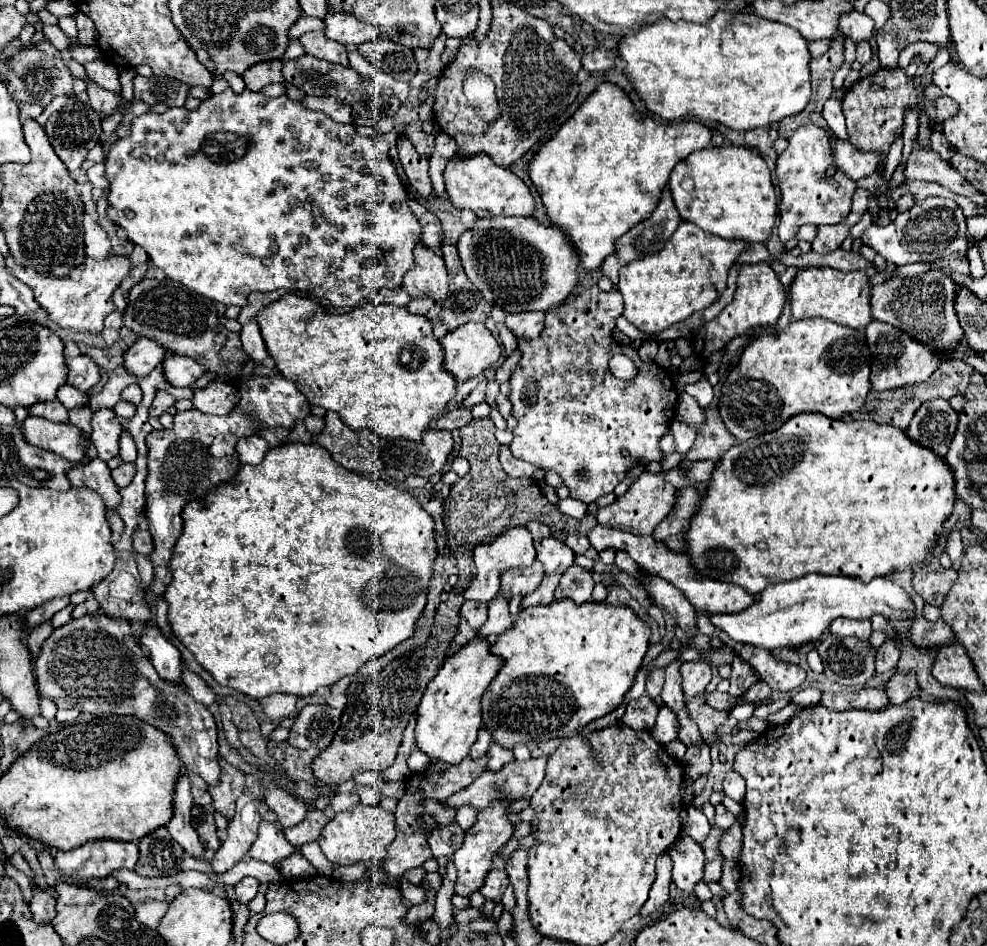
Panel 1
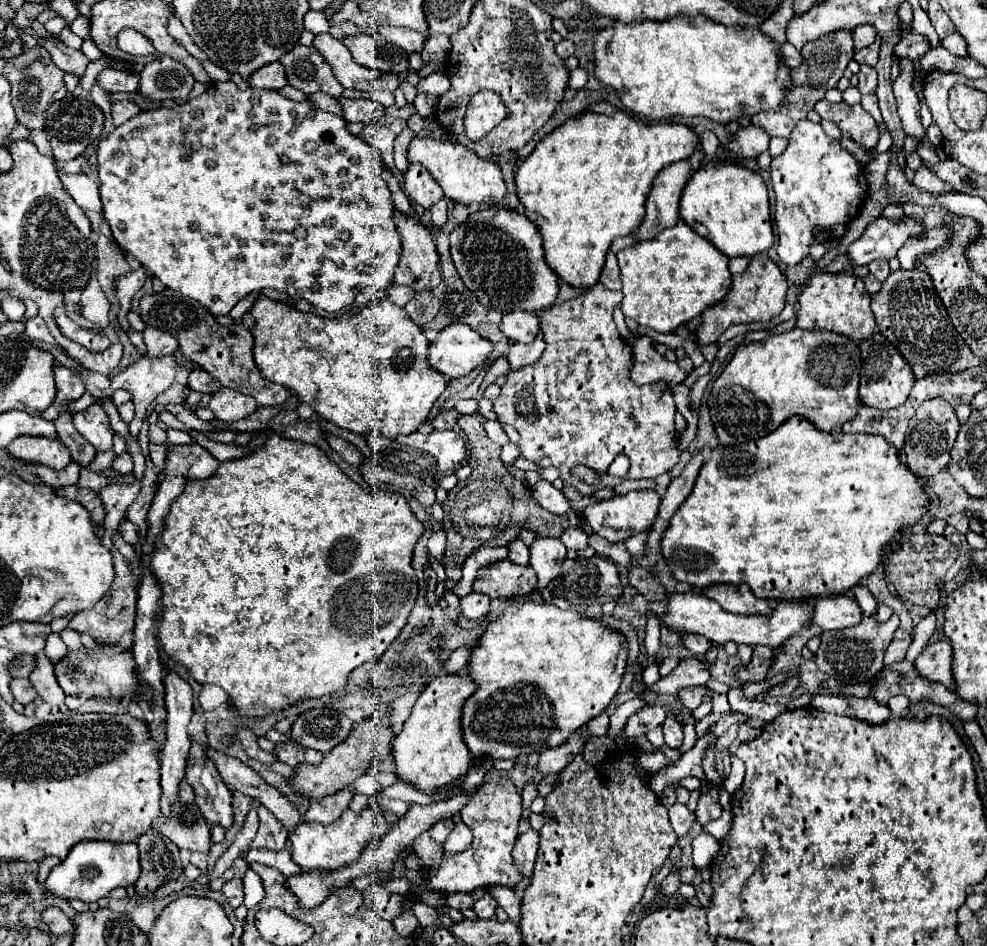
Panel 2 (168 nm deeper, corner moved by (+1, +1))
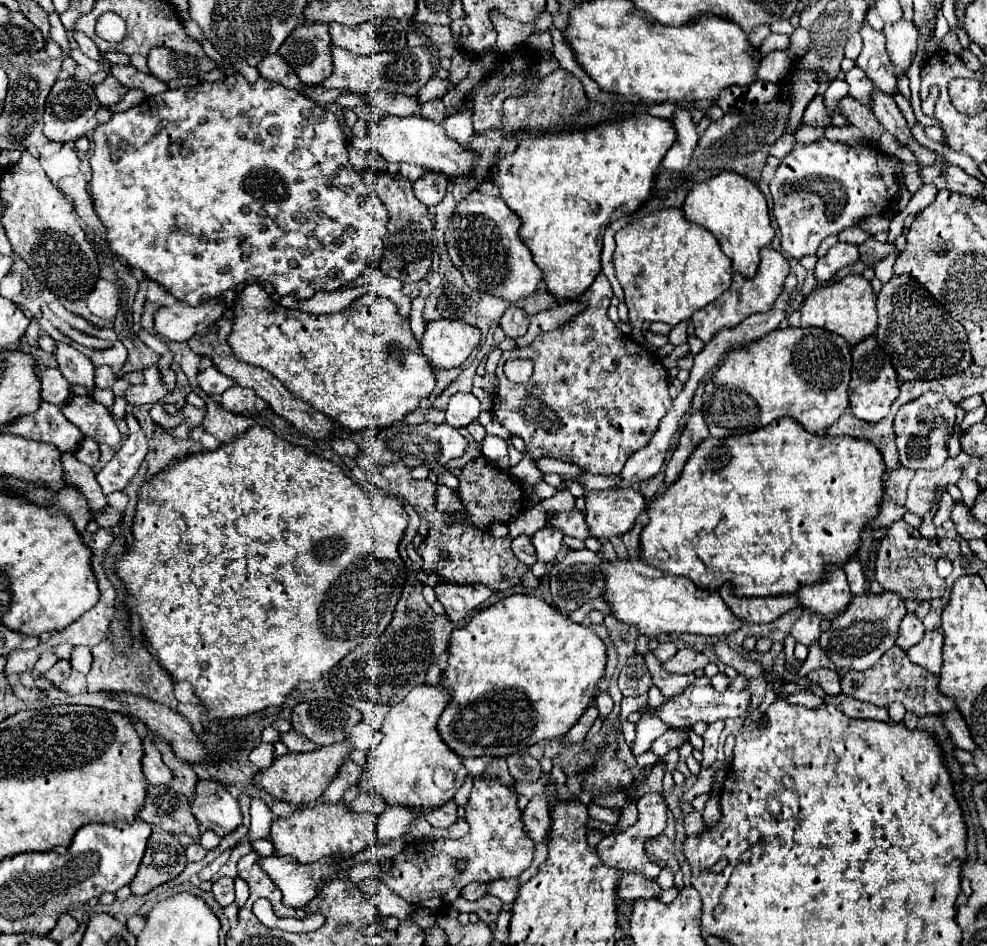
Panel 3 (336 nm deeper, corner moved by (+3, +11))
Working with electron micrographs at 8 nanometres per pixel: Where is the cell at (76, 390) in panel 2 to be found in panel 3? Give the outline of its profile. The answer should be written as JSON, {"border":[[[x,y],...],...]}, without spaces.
{"border":[[[42,368],[38,370],[40,376],[40,396],[44,402],[52,404],[64,404],[70,396],[70,384],[60,374],[58,368]]]}

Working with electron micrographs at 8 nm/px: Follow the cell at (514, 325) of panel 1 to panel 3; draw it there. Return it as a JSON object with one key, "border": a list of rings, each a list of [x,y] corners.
{"border":[[[508,306],[504,316],[500,318],[500,328],[504,330],[504,334],[508,338],[520,338],[526,334],[528,328],[528,316],[524,310],[516,308],[516,306]]]}

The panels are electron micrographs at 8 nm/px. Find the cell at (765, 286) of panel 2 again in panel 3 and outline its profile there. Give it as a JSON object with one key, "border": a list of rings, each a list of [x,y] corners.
{"border":[[[764,248],[760,252],[760,266],[758,266],[758,272],[752,280],[746,280],[742,278],[740,274],[734,274],[732,278],[732,286],[714,302],[714,304],[708,304],[706,308],[702,308],[702,312],[694,312],[692,316],[692,322],[696,326],[696,336],[702,340],[702,342],[708,342],[714,338],[714,334],[722,328],[734,328],[734,324],[740,324],[746,316],[750,314],[756,314],[756,312],[766,312],[766,308],[770,308],[770,304],[774,304],[774,300],[782,294],[784,290],[784,280],[790,272],[790,266],[788,266],[788,260],[784,258],[784,254],[780,254],[778,250],[774,248]]]}

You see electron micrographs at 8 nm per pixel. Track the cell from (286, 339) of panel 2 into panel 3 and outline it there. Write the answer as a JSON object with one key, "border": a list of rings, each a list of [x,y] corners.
{"border":[[[248,284],[232,306],[234,326],[228,336],[228,344],[234,356],[246,364],[260,366],[276,376],[294,396],[306,400],[318,412],[326,414],[340,426],[356,432],[362,428],[382,428],[400,422],[408,412],[418,408],[420,398],[428,396],[434,386],[434,368],[458,368],[480,340],[480,330],[460,320],[436,320],[426,324],[426,332],[420,350],[414,342],[410,322],[398,316],[394,302],[368,292],[356,298],[346,310],[334,314],[308,314],[296,308],[284,308],[270,300],[260,284]]]}

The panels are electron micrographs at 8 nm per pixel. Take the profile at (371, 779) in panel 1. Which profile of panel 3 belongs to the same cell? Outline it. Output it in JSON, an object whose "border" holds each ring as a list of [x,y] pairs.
{"border":[[[468,776],[465,779],[462,787],[460,787],[456,791],[456,794],[454,795],[454,801],[459,806],[465,806],[467,804],[472,787],[473,787],[473,778],[471,776]]]}

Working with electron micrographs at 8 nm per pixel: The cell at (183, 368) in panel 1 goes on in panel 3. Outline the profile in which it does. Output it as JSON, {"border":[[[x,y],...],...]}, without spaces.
{"border":[[[206,368],[198,374],[198,382],[200,382],[200,388],[206,392],[206,394],[224,394],[230,386],[234,386],[236,382],[222,374],[218,368]]]}

